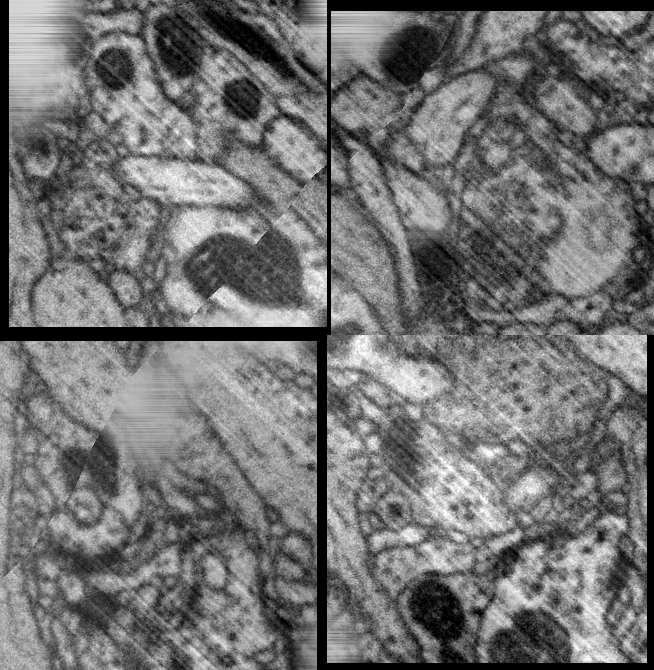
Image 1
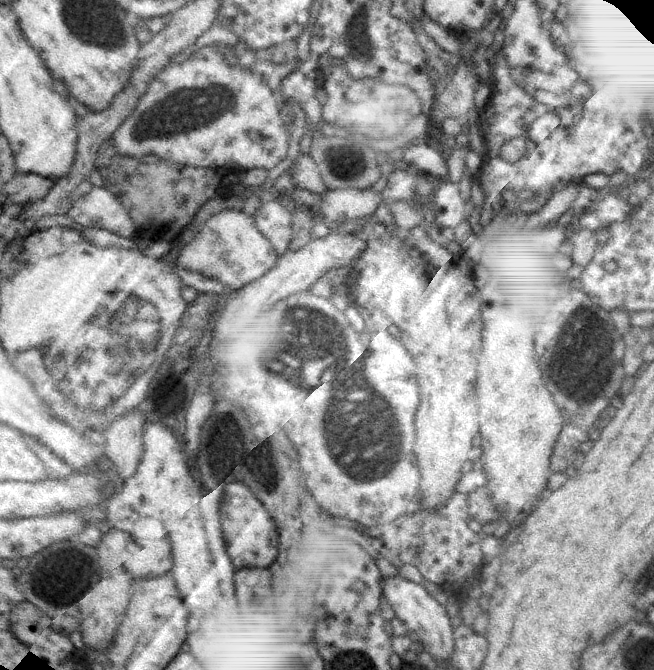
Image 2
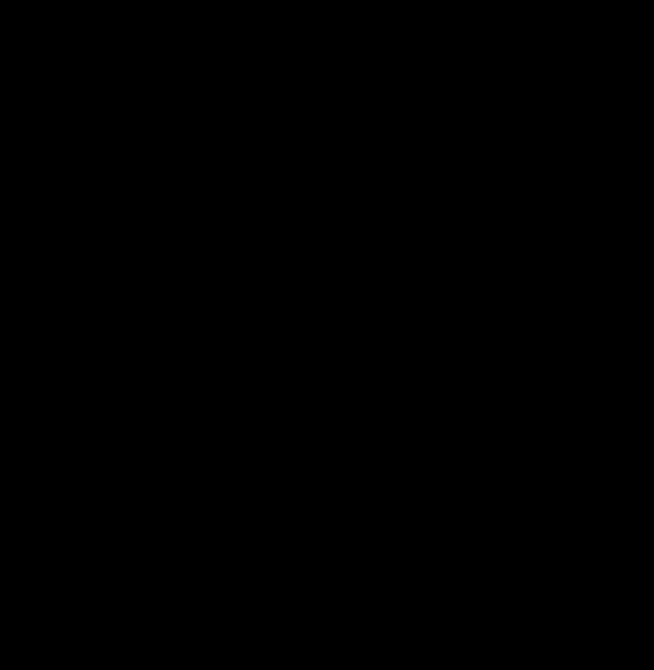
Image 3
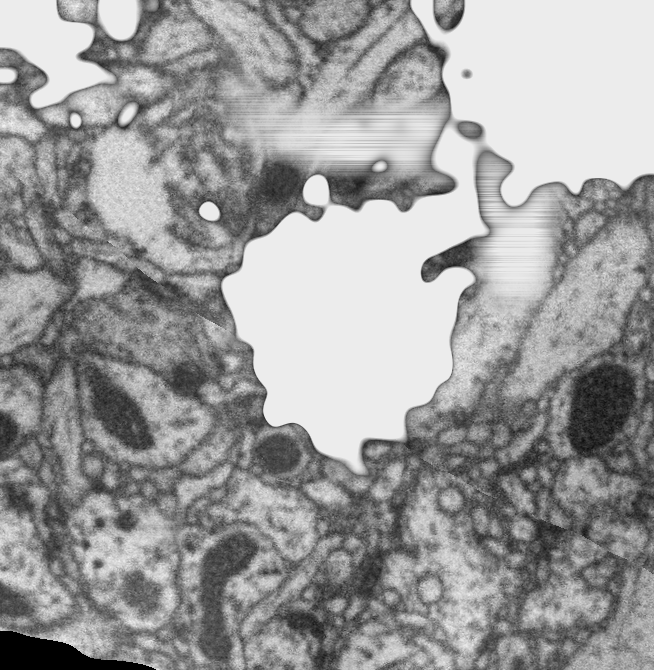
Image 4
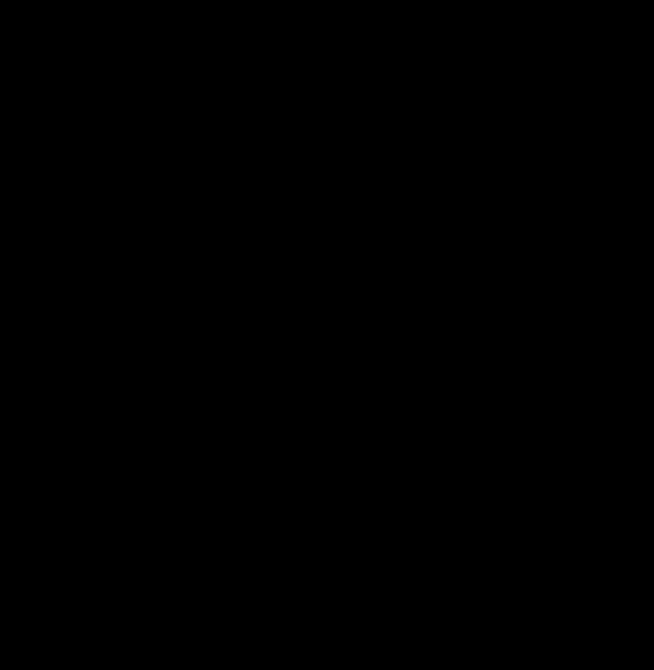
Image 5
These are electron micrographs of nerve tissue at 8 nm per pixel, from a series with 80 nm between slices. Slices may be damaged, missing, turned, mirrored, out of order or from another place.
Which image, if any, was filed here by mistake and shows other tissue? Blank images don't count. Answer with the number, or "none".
none

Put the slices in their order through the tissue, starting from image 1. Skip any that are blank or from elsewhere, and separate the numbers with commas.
1, 4, 2

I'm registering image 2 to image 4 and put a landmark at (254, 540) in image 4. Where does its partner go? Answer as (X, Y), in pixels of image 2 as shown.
(372, 77)

